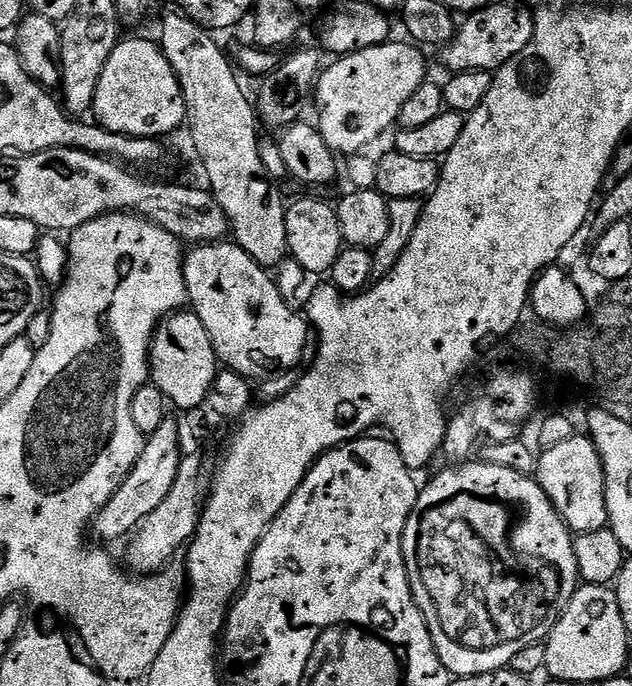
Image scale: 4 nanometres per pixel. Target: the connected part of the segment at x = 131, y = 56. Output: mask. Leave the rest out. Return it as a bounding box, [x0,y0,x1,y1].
[92,39,188,138]

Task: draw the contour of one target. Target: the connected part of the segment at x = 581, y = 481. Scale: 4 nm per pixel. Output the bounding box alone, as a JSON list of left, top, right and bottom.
[534,434,609,533]

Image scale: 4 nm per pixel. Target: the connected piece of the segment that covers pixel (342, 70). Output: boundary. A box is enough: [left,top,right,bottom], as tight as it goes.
[314,42,428,158]

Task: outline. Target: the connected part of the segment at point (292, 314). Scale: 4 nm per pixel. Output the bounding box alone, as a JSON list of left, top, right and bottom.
[184,242,310,382]

